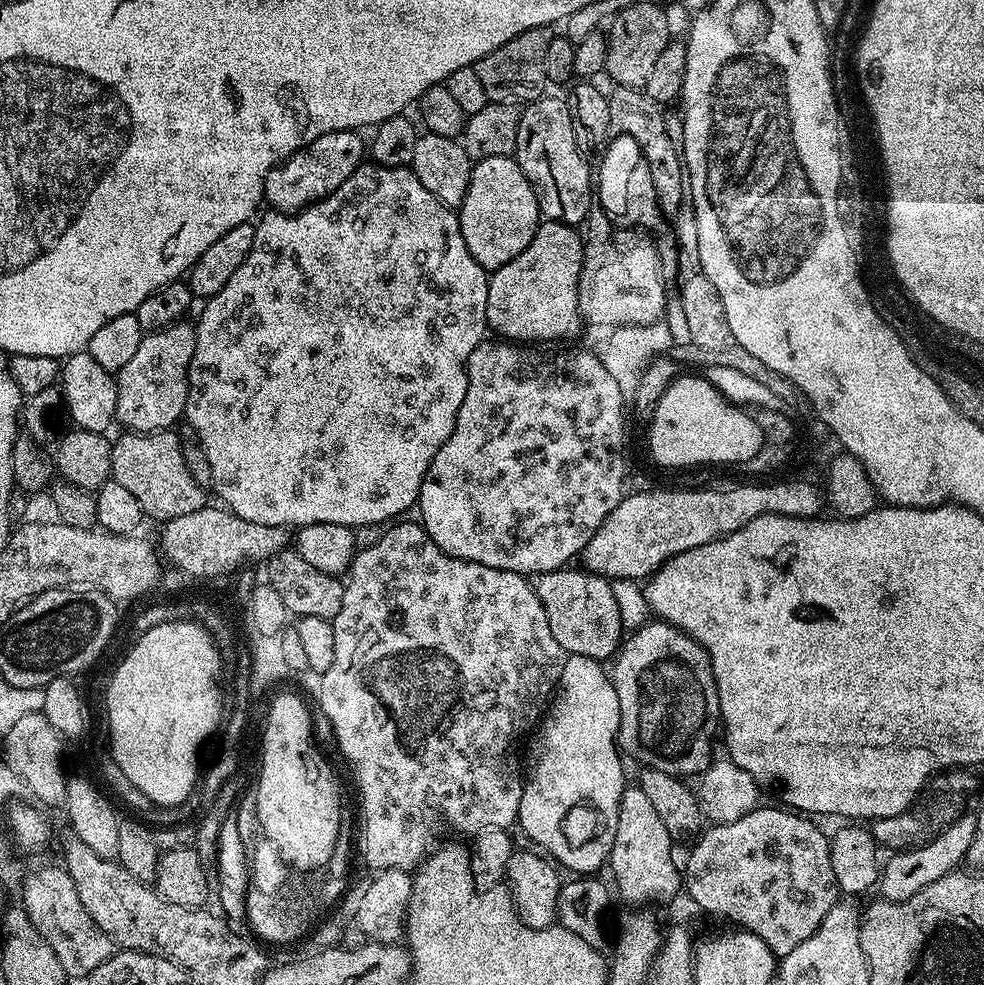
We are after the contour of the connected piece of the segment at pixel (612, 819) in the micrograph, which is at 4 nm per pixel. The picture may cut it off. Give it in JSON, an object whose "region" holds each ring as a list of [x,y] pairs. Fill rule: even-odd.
{"region":[[[568,656],[556,691],[547,705],[546,715],[535,733],[532,773],[527,773],[524,782],[518,828],[537,844],[533,844],[537,849],[547,853],[557,865],[565,864],[572,874],[595,873],[592,871],[603,864],[605,867],[612,855],[620,799],[626,787],[624,768],[620,765],[621,753],[618,751],[619,734],[620,707],[609,669],[594,658]]]}

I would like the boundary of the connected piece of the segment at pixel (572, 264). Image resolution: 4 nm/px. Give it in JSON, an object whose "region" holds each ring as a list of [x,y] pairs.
{"region":[[[544,220],[522,254],[489,275],[486,294],[489,329],[508,342],[567,341],[564,339],[574,335],[582,325],[578,310],[578,278],[582,274],[583,261],[581,233],[571,224]]]}

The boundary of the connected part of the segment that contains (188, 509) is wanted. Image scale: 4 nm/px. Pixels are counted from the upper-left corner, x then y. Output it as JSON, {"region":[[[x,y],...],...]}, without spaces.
{"region":[[[175,431],[130,432],[115,437],[112,445],[111,479],[118,481],[142,506],[145,517],[152,516],[159,522],[182,518],[182,514],[194,514],[194,510],[205,507],[205,489],[194,482],[190,470],[186,470],[186,458],[182,441]]]}

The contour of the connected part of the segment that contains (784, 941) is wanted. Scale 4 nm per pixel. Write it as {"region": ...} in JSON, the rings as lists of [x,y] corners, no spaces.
{"region":[[[757,806],[750,814],[746,814],[739,820],[729,824],[712,824],[705,827],[699,833],[696,841],[700,841],[693,846],[692,853],[688,856],[688,861],[682,864],[682,888],[685,893],[688,891],[689,898],[702,911],[709,912],[712,916],[721,916],[722,919],[729,920],[732,923],[729,925],[735,926],[737,929],[758,934],[758,938],[762,938],[762,942],[766,942],[766,946],[770,946],[770,950],[779,958],[790,954],[790,950],[794,950],[794,946],[800,945],[801,942],[806,942],[806,938],[810,938],[810,934],[814,934],[814,930],[818,930],[822,918],[826,918],[828,911],[838,902],[838,889],[834,878],[834,866],[830,862],[830,841],[822,836],[817,827],[812,825],[811,819],[807,815],[795,810],[789,810],[784,806],[779,806],[780,808],[764,807]]]}

